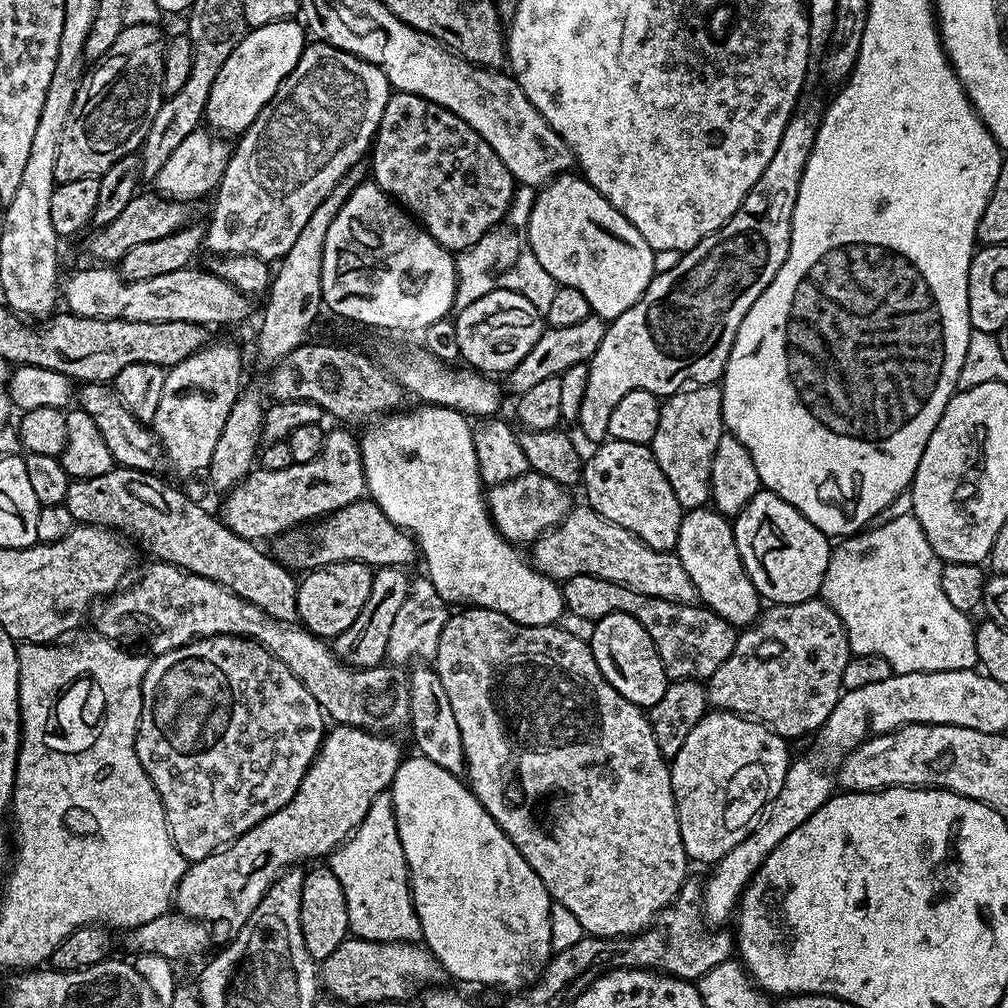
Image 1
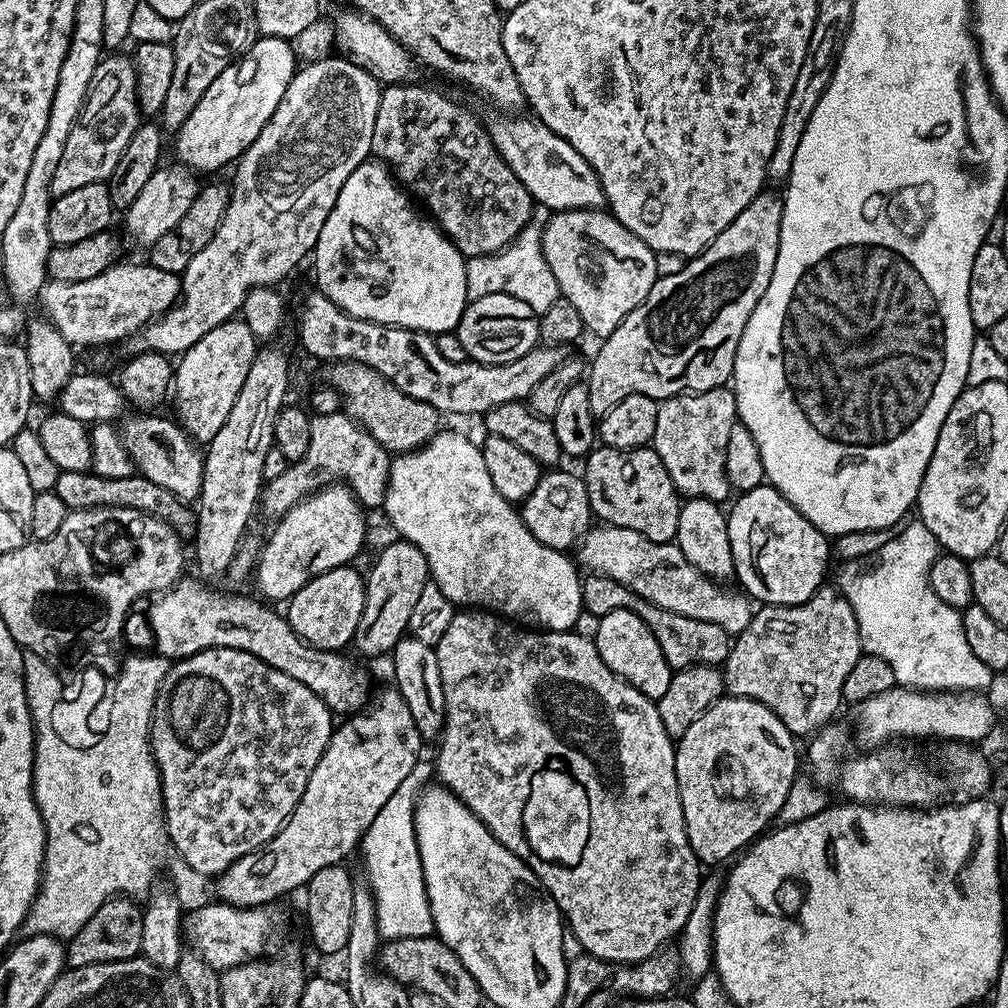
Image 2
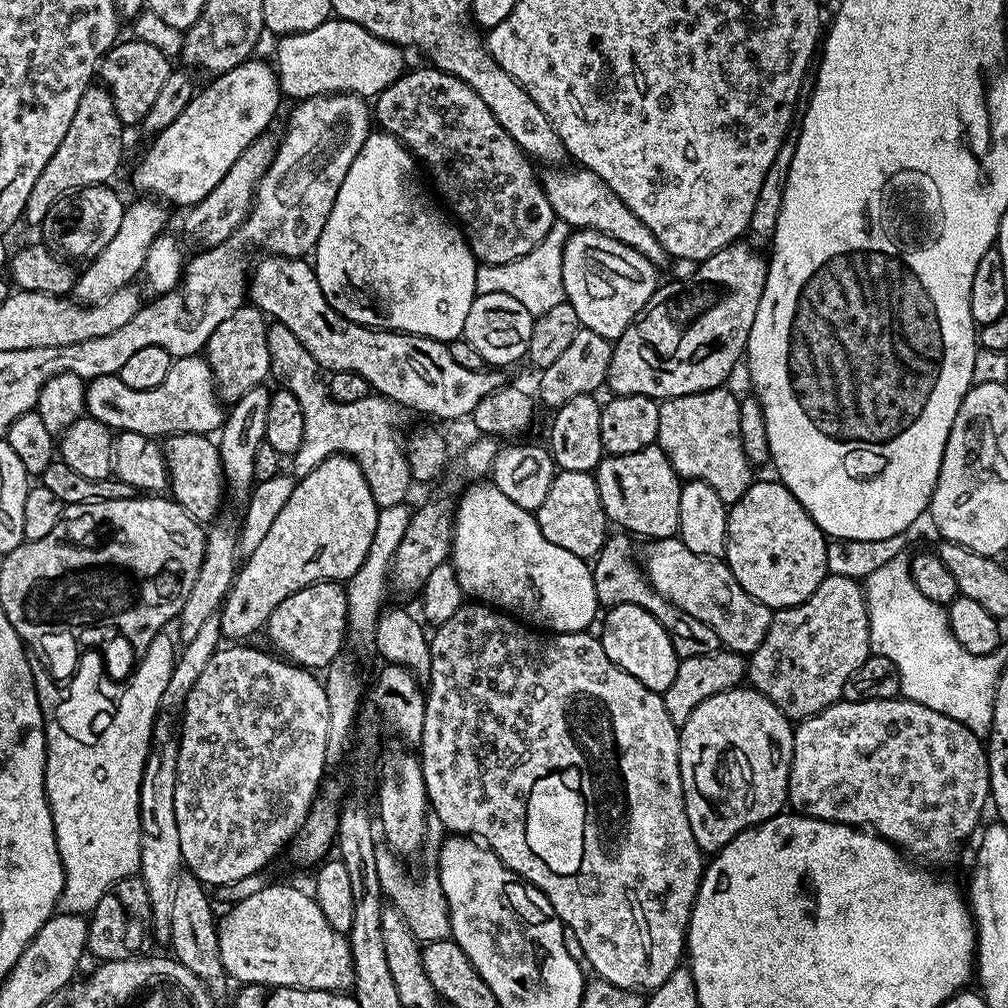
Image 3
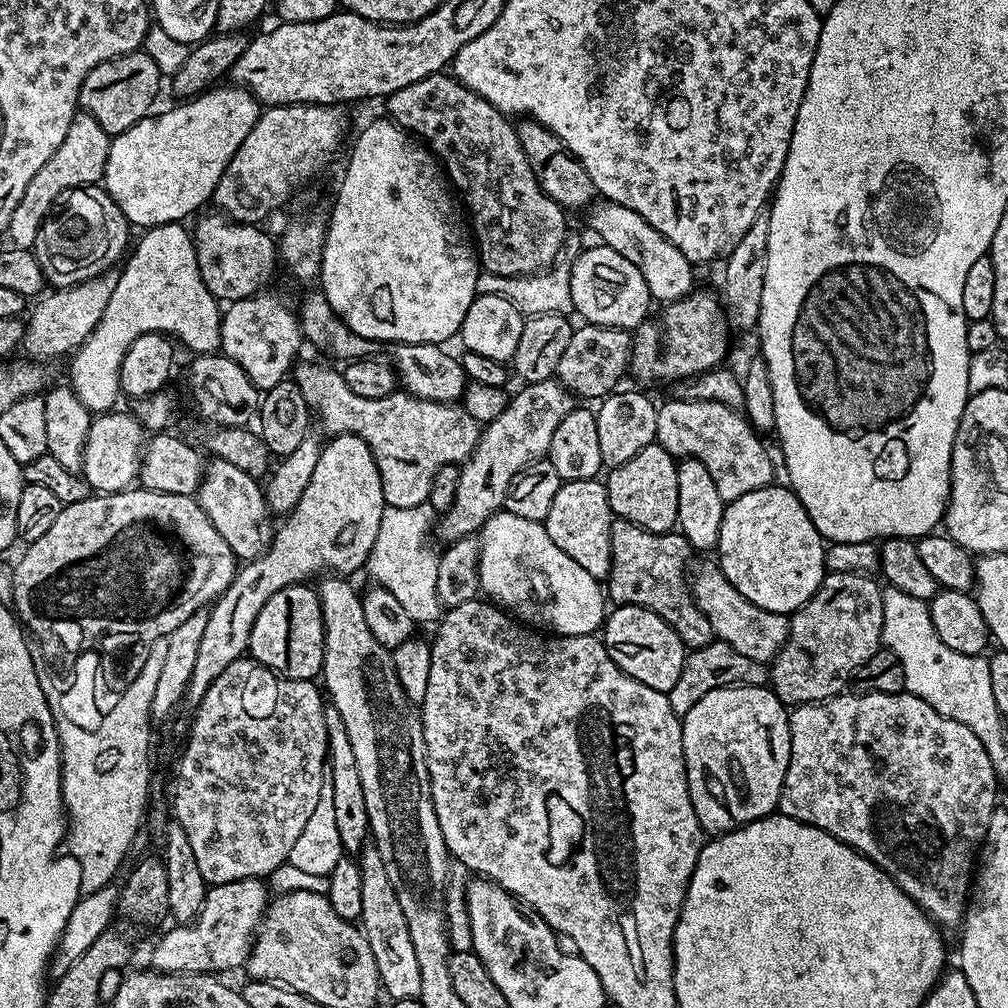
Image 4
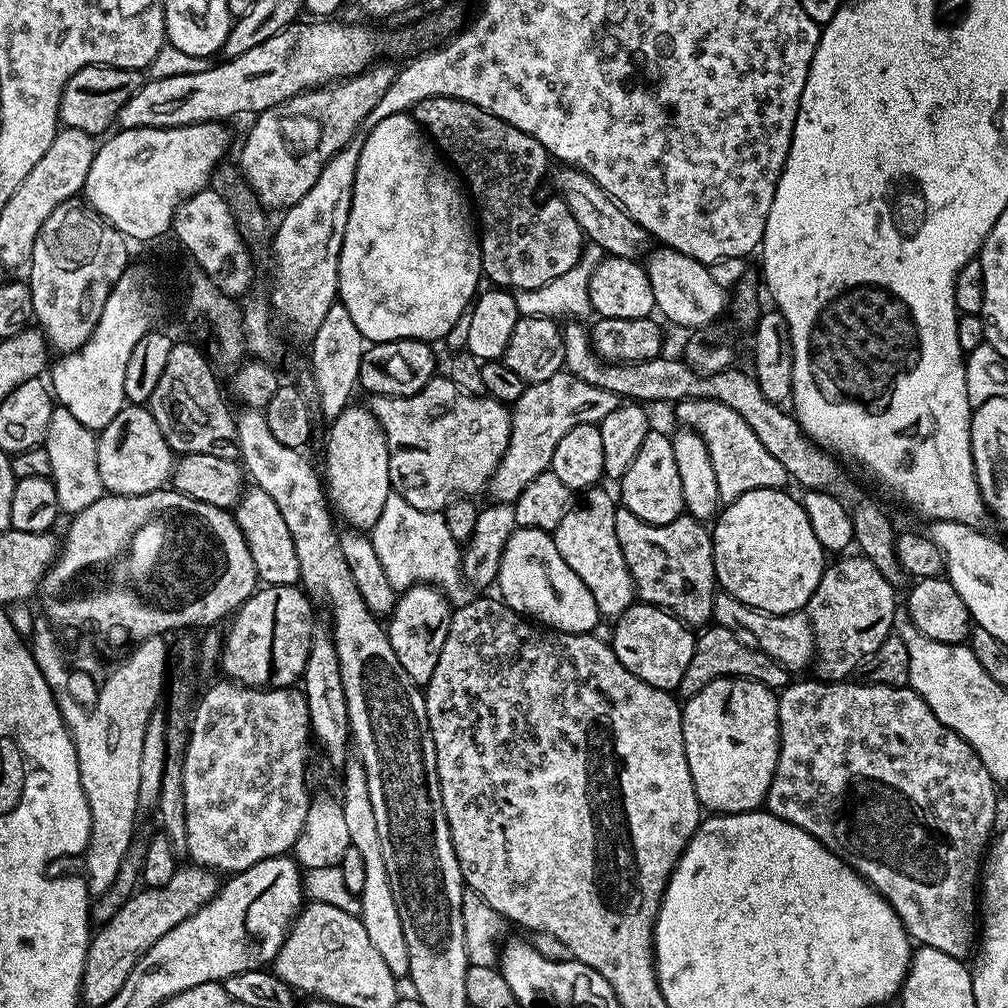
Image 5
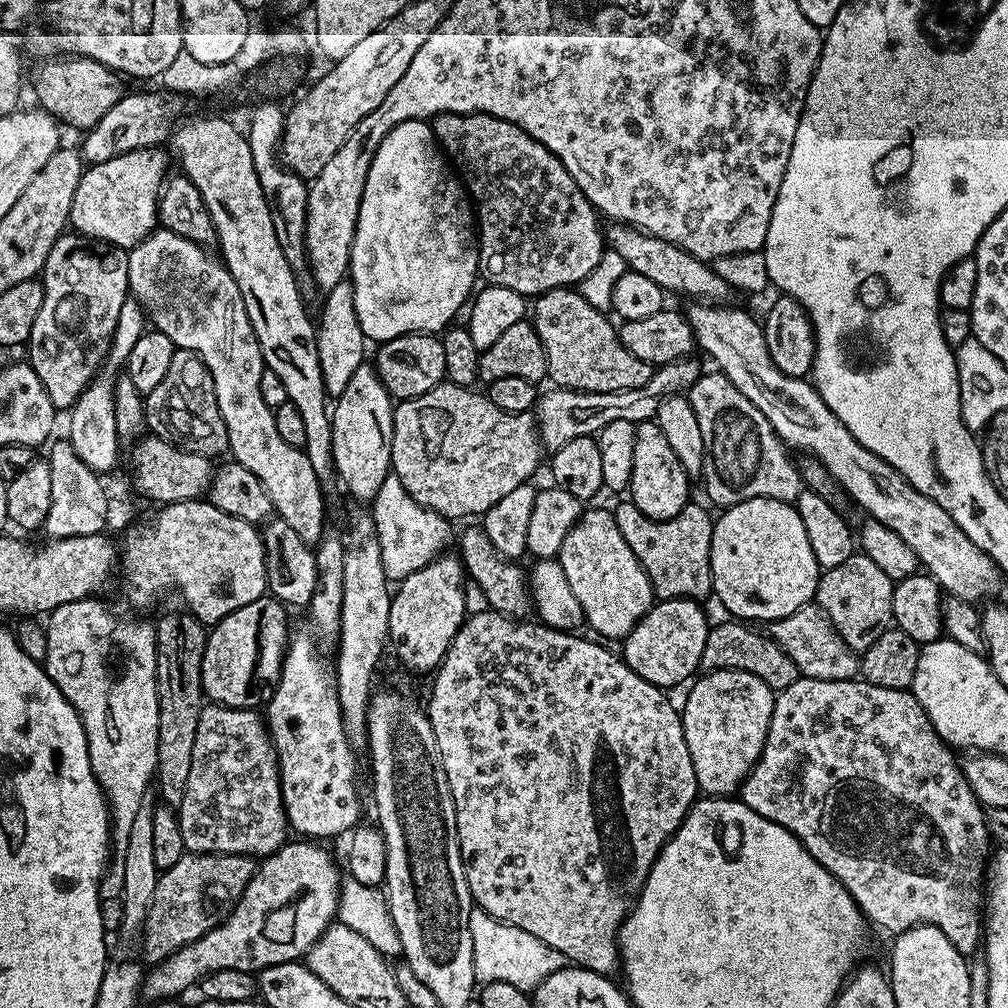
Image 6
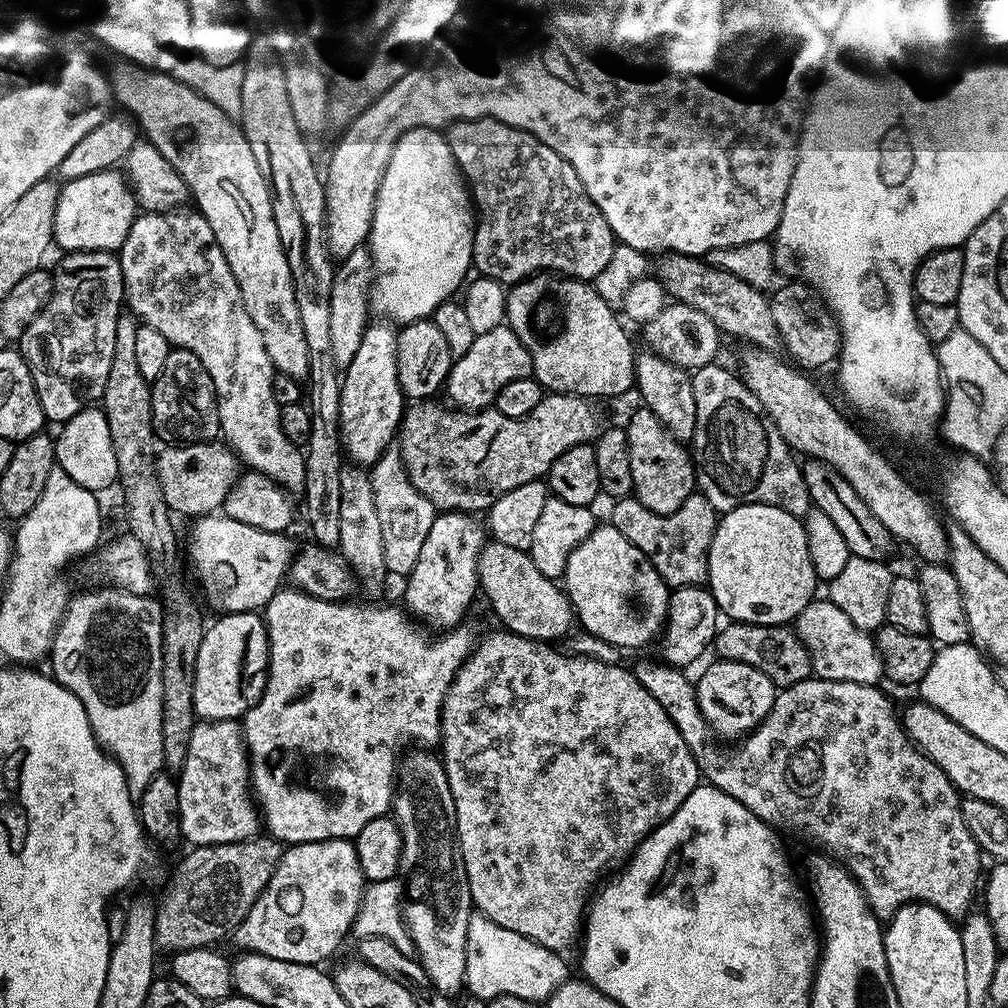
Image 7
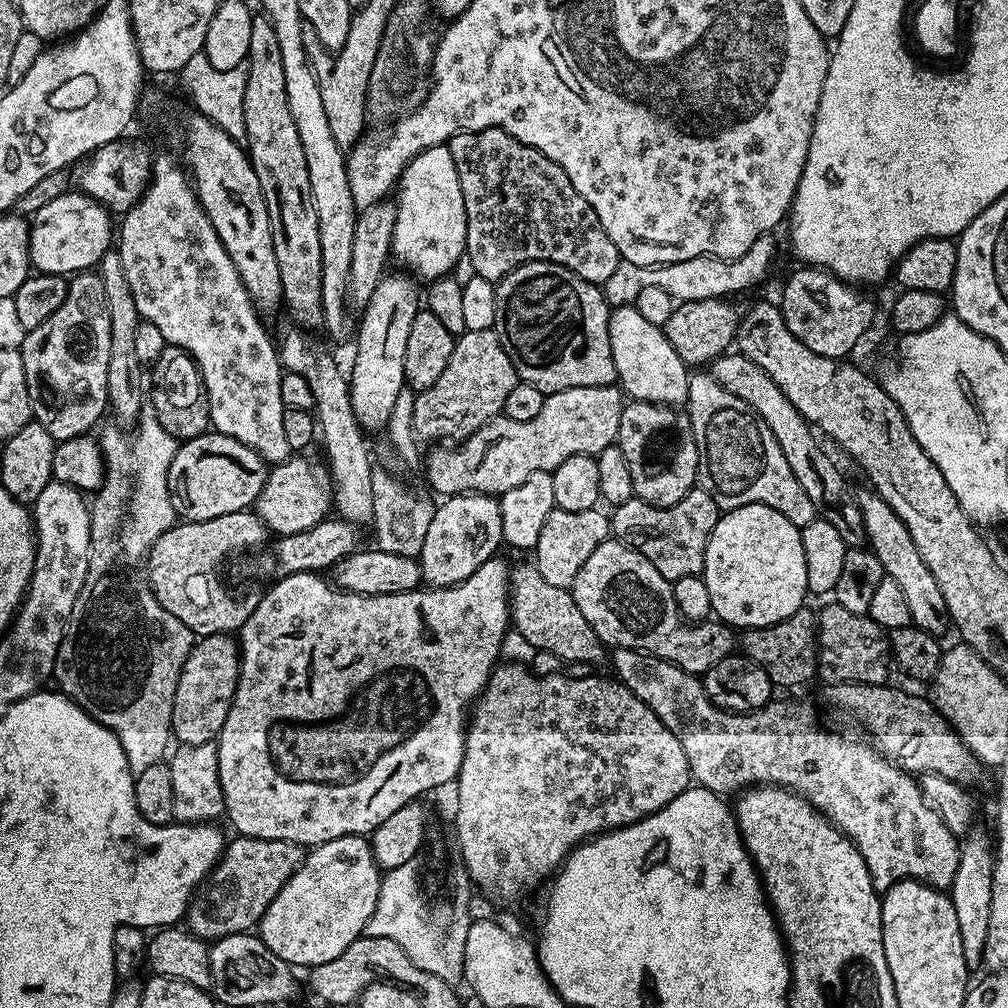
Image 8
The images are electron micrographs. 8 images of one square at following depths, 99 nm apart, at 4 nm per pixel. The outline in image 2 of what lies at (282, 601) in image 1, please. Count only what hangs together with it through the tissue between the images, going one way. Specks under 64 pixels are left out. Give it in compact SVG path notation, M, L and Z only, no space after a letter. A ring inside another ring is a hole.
M61 472L55 492L69 510L78 508L137 508L168 521L168 525L181 534L191 533L194 528L194 512L185 501L179 500L170 490L157 486L146 477L133 474L126 478L102 478L95 472Z

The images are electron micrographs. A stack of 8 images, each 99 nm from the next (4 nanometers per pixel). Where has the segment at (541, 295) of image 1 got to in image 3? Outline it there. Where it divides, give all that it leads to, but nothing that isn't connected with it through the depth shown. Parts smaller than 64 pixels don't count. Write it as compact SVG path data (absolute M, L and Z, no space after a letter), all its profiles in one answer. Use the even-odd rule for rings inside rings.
M553 223L552 229L522 258L505 264L480 264L476 269L476 290L479 294L510 294L517 302L522 302L530 310L533 318L546 314L554 306L565 303L562 278L563 248L570 235L568 225Z

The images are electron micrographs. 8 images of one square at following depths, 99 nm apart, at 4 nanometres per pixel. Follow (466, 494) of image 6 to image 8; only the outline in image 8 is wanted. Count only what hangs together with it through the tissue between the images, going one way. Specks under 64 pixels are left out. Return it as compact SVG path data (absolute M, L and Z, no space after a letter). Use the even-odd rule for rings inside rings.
M611 384L574 386L570 390L547 393L542 410L530 422L514 422L514 418L501 414L459 446L434 449L428 456L428 484L444 498L466 492L499 498L514 490L514 486L522 486L530 474L552 473L574 454L597 457L602 450L617 443L625 403L621 389Z

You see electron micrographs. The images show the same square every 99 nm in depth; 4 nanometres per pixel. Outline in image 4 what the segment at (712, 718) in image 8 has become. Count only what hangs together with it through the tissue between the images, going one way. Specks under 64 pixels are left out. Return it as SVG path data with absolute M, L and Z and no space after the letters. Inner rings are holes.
M907 690L894 694L860 692L855 694L856 696L848 695L832 696L826 703L798 704L791 709L788 717L790 762L780 795L779 815L800 820L803 824L812 824L818 830L826 830L826 834L838 838L846 846L861 852L867 860L875 862L877 868L883 868L885 874L923 912L927 912L937 925L959 925L963 921L968 907L970 889L974 883L974 865L977 863L980 845L984 842L986 830L990 826L990 814L994 814L994 810L998 807L998 800L996 800L998 773L996 767L992 765L990 754L986 754L986 748L982 746L982 742L978 742L978 736L968 726L962 726L962 722L954 722L950 718L938 714L938 710L934 710L934 706L930 706L925 700L915 696L913 692Z

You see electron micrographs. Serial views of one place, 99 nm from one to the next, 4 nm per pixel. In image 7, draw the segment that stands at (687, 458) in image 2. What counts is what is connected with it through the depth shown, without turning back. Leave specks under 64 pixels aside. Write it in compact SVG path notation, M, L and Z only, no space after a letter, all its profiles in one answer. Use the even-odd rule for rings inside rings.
M713 362L695 369L691 377L694 402L702 415L690 441L690 455L698 462L696 483L710 506L723 514L743 504L773 504L791 516L807 516L810 501L801 465L739 375Z

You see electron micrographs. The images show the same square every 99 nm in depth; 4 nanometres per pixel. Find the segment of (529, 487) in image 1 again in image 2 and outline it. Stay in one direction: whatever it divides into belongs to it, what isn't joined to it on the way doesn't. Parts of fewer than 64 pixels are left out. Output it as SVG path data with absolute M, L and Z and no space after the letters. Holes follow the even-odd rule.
M548 470L541 475L538 486L534 486L534 490L530 490L528 497L519 505L518 511L526 530L530 530L530 534L534 534L534 538L538 538L538 542L542 542L551 548L568 550L572 543L573 547L577 542L583 540L588 529L593 527L594 513L590 506L590 498L586 494L583 479L577 473L575 476L572 472L556 471L560 470Z

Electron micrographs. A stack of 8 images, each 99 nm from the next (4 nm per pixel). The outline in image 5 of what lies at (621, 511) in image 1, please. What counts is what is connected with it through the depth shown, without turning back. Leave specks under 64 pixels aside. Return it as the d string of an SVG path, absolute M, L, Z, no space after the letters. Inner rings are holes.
M649 430L646 438L642 438L638 454L634 454L634 462L630 462L630 470L626 470L626 474L619 477L618 484L619 503L626 510L630 510L630 514L642 518L642 522L665 524L685 515L682 481L678 475L678 465L674 463L672 438L667 431L664 433Z

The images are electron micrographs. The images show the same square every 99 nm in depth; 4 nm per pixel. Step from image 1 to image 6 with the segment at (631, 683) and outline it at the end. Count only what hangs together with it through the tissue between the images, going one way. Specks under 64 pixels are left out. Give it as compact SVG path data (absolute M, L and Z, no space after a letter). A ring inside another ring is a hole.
M661 600L653 603L650 611L622 641L624 663L634 670L634 674L646 678L646 682L665 690L672 690L675 684L683 680L691 681L697 675L710 627L704 607L703 603L695 600Z

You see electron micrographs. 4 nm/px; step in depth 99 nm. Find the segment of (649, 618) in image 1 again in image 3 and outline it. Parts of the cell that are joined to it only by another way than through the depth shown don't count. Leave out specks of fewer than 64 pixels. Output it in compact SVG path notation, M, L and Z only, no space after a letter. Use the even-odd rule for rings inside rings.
M624 534L609 535L608 539L604 541L602 550L591 561L594 592L597 595L598 604L605 609L617 608L623 604L642 606L642 610L649 612L664 627L676 655L681 660L698 658L698 654L714 654L721 651L722 645L718 634L714 634L714 630L710 626L706 626L706 622L698 622L698 618L690 618L690 614L678 610L678 606L674 606L666 598L662 598L662 594L658 594L652 589L652 584L644 575L641 565L637 561L635 564L628 557L628 551L632 548L631 542L633 543Z

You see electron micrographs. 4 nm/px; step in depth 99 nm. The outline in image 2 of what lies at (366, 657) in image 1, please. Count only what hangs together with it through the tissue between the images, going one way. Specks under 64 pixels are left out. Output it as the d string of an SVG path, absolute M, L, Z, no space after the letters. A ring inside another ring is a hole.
M396 538L393 541L393 544L386 545L377 554L376 561L372 564L372 569L366 572L362 618L358 622L358 630L354 641L354 648L357 648L364 656L387 657L394 645L404 639L408 631L410 613L414 610L414 605L418 603L418 597L422 595L422 589L430 583L426 554L422 554L422 550L418 550L418 546L414 546L408 540Z

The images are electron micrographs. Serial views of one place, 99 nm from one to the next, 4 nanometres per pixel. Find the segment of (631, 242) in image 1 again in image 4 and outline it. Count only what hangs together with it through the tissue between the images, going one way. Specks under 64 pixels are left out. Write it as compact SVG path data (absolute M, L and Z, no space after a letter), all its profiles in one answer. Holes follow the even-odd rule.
M605 246L584 251L570 266L571 300L573 309L580 312L581 319L590 324L607 328L635 330L649 319L650 297L646 279L640 269L622 254Z

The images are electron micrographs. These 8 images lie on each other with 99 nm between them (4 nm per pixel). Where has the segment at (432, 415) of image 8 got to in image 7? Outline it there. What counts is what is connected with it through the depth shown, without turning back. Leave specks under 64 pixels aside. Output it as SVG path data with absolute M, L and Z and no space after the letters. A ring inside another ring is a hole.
M507 323L494 326L494 330L486 330L486 334L474 338L474 346L466 350L466 354L455 357L452 368L448 372L446 393L457 409L465 412L488 410L496 403L498 390L502 386L514 382L518 378L532 376L532 359L522 346L518 334L509 328Z

